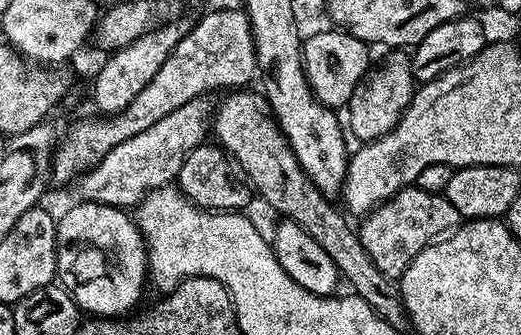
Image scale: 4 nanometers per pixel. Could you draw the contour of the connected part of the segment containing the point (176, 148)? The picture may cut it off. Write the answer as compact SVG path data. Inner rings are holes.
M204 97L190 101L182 105L182 109L174 109L174 113L150 125L146 133L138 133L138 137L130 137L130 141L114 145L114 149L110 149L110 153L106 153L95 167L79 176L75 184L79 198L104 206L132 209L149 191L169 186L179 176L182 161L186 161L188 154L207 140L204 138L209 138L214 107L208 101Z

